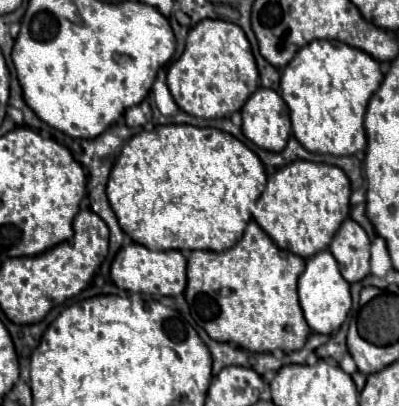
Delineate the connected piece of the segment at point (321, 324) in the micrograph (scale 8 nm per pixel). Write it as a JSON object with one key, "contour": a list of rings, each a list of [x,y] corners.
{"contour":[[[329,250],[317,252],[315,256],[307,258],[307,266],[299,276],[299,302],[305,314],[305,320],[313,332],[319,334],[333,334],[351,310],[351,292],[347,280],[343,280],[339,272],[339,264]]]}

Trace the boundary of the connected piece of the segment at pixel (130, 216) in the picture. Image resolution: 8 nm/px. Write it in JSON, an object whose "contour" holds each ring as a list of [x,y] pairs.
{"contour":[[[167,124],[167,126],[155,126],[151,132],[143,130],[143,132],[135,134],[123,146],[123,150],[121,150],[119,158],[115,160],[115,166],[111,170],[109,182],[107,182],[107,198],[111,202],[113,212],[117,214],[121,228],[133,238],[133,242],[143,244],[149,250],[181,250],[181,252],[213,250],[213,252],[221,252],[221,250],[231,248],[243,236],[243,230],[251,220],[251,206],[257,202],[257,198],[265,190],[265,182],[267,182],[267,174],[265,174],[265,168],[263,168],[259,156],[253,150],[249,150],[235,136],[231,136],[223,130],[217,130],[217,128],[197,128],[197,126],[189,126],[189,124]]]}

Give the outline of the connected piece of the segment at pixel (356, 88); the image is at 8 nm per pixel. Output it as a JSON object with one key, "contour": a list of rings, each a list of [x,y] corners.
{"contour":[[[313,40],[303,46],[281,76],[281,96],[289,106],[295,138],[311,152],[343,156],[365,150],[363,116],[381,80],[379,62],[359,48],[337,40]]]}

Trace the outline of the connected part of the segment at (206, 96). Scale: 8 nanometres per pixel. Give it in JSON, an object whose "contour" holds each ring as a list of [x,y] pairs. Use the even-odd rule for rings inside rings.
{"contour":[[[201,20],[189,30],[185,52],[167,70],[167,86],[177,106],[199,118],[229,118],[257,90],[257,64],[245,32],[225,20]]]}

